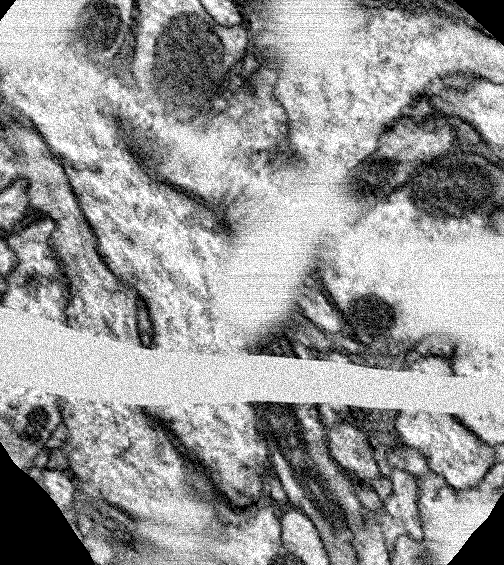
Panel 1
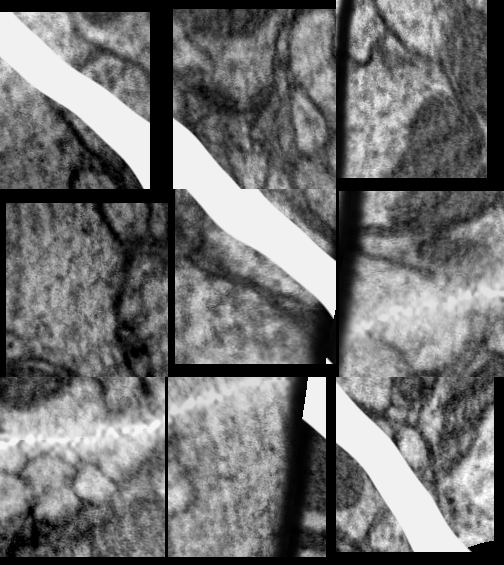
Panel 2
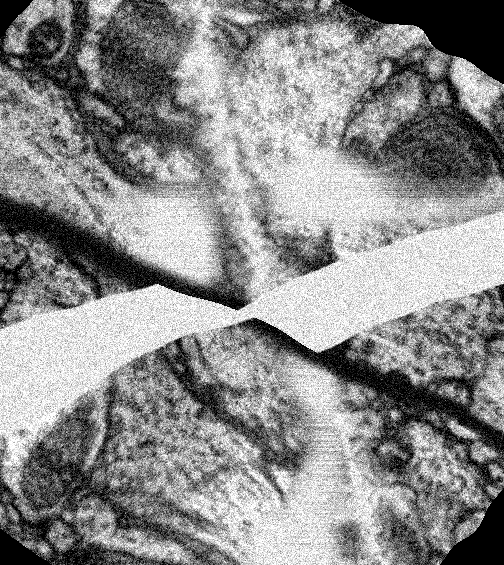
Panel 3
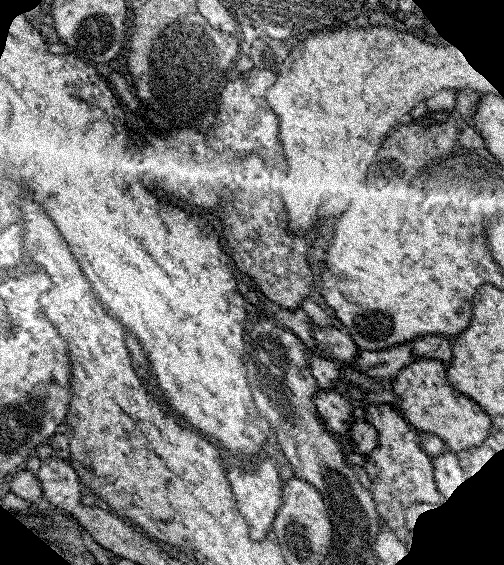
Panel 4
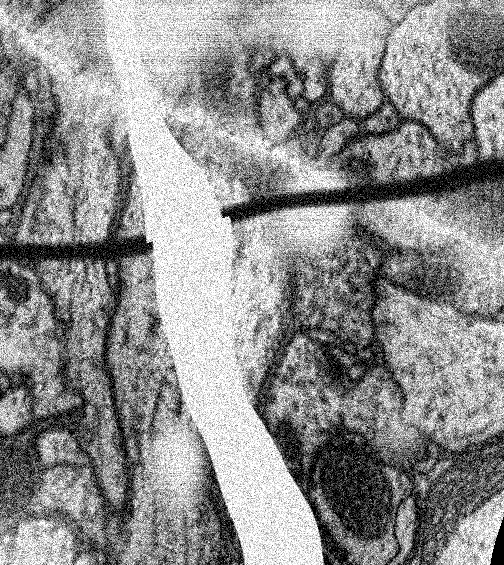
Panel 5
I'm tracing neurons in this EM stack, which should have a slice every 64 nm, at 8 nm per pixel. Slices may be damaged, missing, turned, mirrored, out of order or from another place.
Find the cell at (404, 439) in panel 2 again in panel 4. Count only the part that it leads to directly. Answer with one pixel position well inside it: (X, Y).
(215, 10)

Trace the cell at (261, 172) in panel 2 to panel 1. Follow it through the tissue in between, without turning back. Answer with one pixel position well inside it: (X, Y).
(351, 447)

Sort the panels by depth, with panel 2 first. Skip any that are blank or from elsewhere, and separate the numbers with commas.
2, 3, 4, 5, 1

